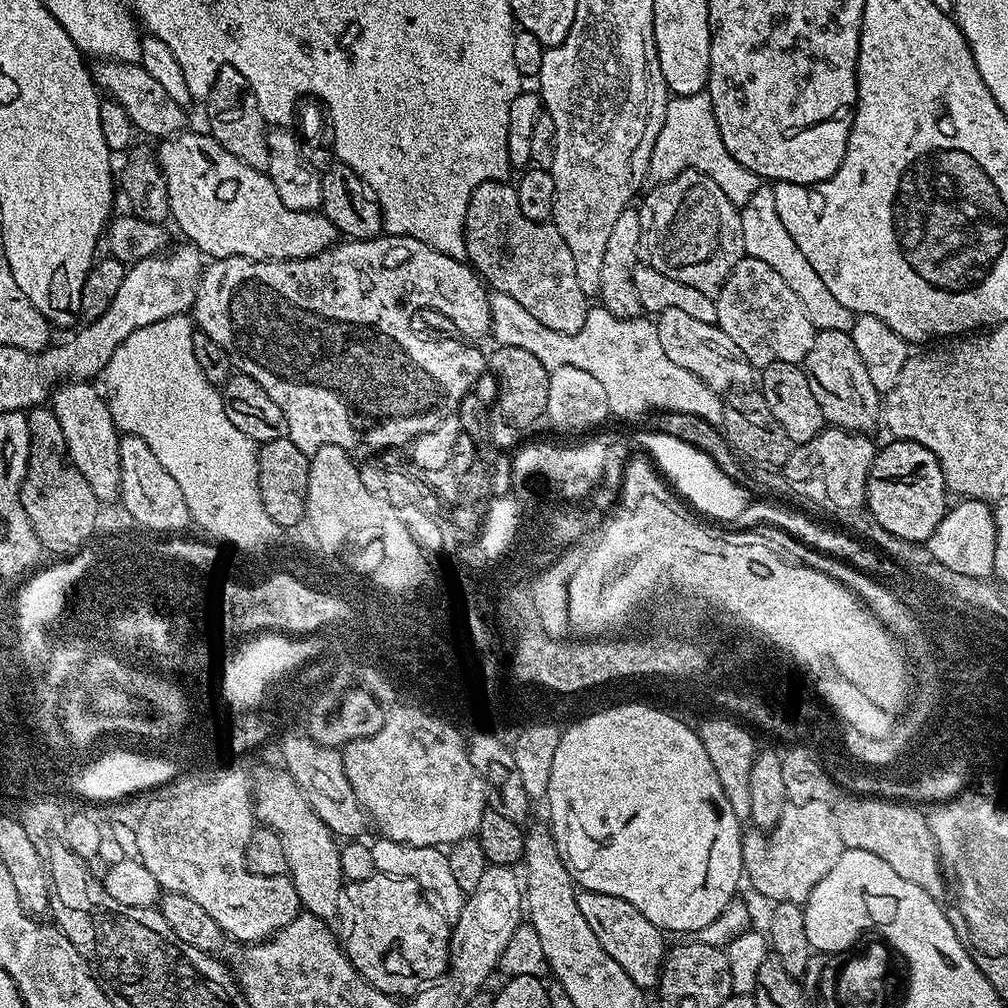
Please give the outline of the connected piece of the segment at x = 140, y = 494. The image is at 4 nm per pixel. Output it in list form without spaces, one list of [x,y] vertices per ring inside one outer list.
[[[121,435],[118,446],[118,458],[122,462],[122,478],[120,489],[124,492],[124,499],[128,508],[132,509],[136,517],[152,528],[160,528],[164,534],[183,533],[184,527],[192,524],[192,515],[186,506],[186,498],[182,498],[182,489],[174,478],[170,478],[170,470],[158,462],[158,457],[142,438]]]

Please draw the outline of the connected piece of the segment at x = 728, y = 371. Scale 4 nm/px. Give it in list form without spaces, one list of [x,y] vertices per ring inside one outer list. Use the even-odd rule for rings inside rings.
[[[666,310],[659,313],[654,323],[658,330],[658,338],[662,341],[662,350],[666,350],[670,362],[682,366],[682,370],[693,372],[706,386],[710,386],[710,390],[717,394],[728,394],[751,385],[748,384],[751,380],[753,383],[754,369],[746,354],[742,354],[742,350],[734,346],[734,341],[716,323],[698,322],[682,310]]]

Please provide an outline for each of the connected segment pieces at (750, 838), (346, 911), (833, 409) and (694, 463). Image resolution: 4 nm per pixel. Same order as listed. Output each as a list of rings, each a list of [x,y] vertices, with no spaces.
[[[828,802],[817,804],[785,804],[782,814],[778,818],[775,828],[771,829],[770,835],[764,830],[745,831],[742,839],[742,858],[744,859],[744,876],[768,899],[768,902],[781,904],[782,902],[794,902],[803,906],[810,898],[814,886],[830,874],[834,862],[843,854],[845,847],[841,836],[838,834],[838,826],[834,826],[836,817],[833,805]]]
[[[377,874],[362,882],[345,883],[340,892],[339,943],[345,956],[360,971],[365,980],[393,998],[408,998],[417,990],[437,980],[448,971],[448,958],[452,947],[452,929],[449,921],[425,900],[419,886],[410,878]]]
[[[842,330],[817,331],[814,346],[810,346],[802,367],[810,382],[810,390],[814,394],[814,399],[818,401],[824,419],[831,427],[845,428],[847,432],[861,434],[874,433],[876,424],[878,428],[882,420],[882,393],[874,390],[874,382],[870,379],[866,365],[862,363],[862,358],[858,355],[851,332],[843,332]]]
[[[645,430],[636,436],[636,442],[667,483],[697,512],[702,512],[720,522],[737,523],[750,503],[750,497],[742,484],[731,479],[700,448],[690,446],[673,435]]]

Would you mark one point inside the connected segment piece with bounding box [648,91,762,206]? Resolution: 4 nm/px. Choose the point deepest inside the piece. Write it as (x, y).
(689, 141)

